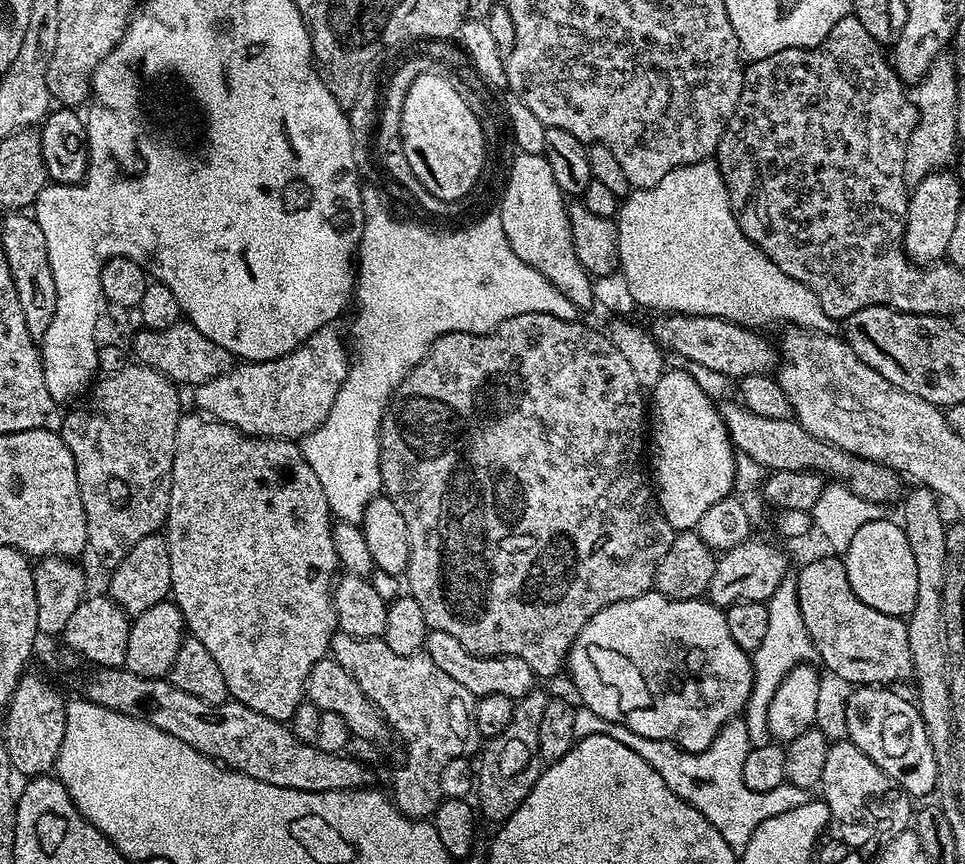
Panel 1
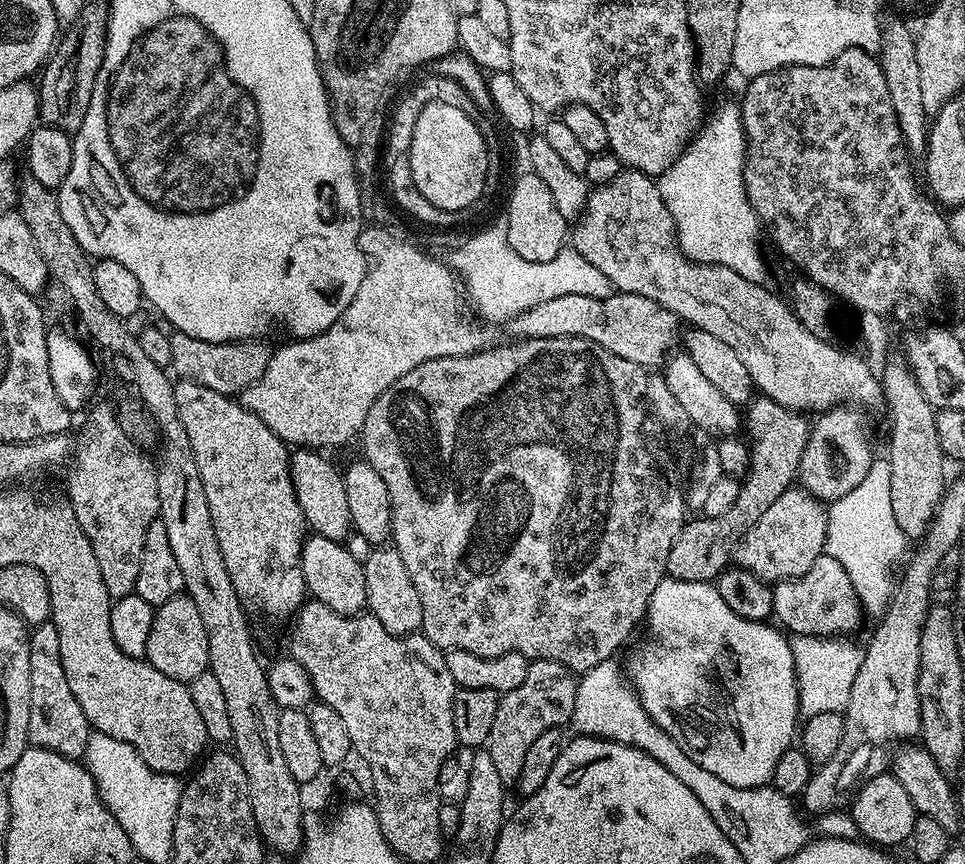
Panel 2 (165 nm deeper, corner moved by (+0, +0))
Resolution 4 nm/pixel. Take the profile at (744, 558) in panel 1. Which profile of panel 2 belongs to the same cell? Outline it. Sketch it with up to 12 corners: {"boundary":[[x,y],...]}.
{"boundary":[[787,488],[738,542],[734,564],[769,582],[825,555],[827,507]]}

